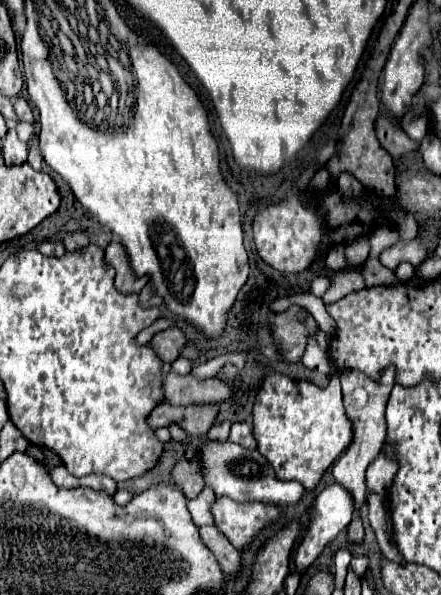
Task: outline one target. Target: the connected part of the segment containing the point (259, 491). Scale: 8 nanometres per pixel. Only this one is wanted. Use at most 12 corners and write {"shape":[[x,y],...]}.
{"shape":[[200,436],[204,486],[236,502],[294,504],[258,450]]}

